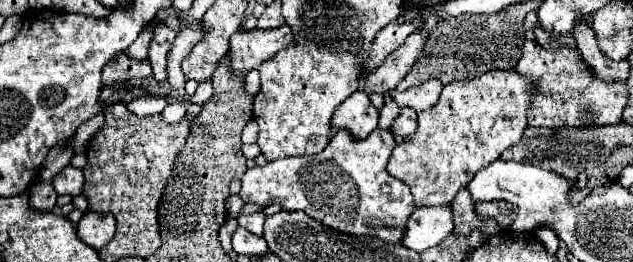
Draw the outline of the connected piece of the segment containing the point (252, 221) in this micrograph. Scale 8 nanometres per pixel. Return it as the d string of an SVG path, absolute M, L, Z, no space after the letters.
M258 210L258 212L254 212L254 214L242 214L242 216L238 218L238 224L244 226L244 228L248 228L248 230L250 230L252 234L256 234L256 236L262 236L262 226L264 226L264 222L266 222L264 210Z

